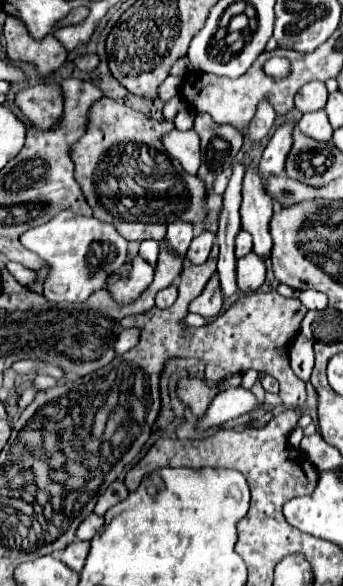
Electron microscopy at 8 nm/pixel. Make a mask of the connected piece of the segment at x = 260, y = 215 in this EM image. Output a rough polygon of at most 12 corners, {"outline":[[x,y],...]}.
{"outline":[[255,171],[243,177],[241,227],[253,253],[267,259],[273,247],[271,199]]}

